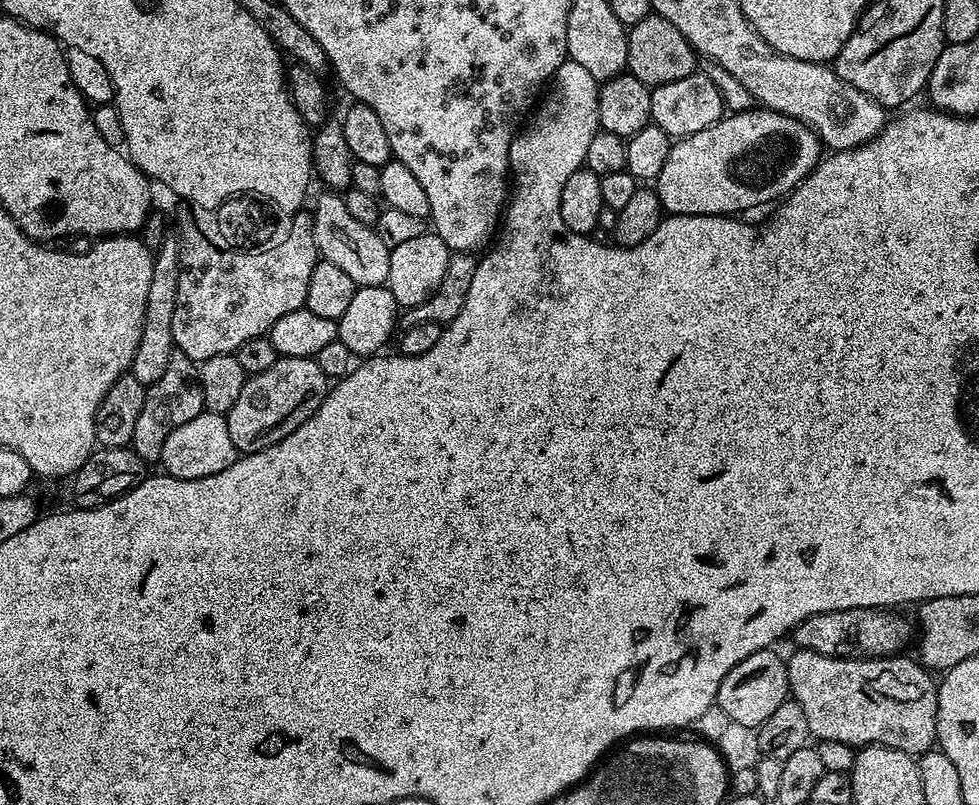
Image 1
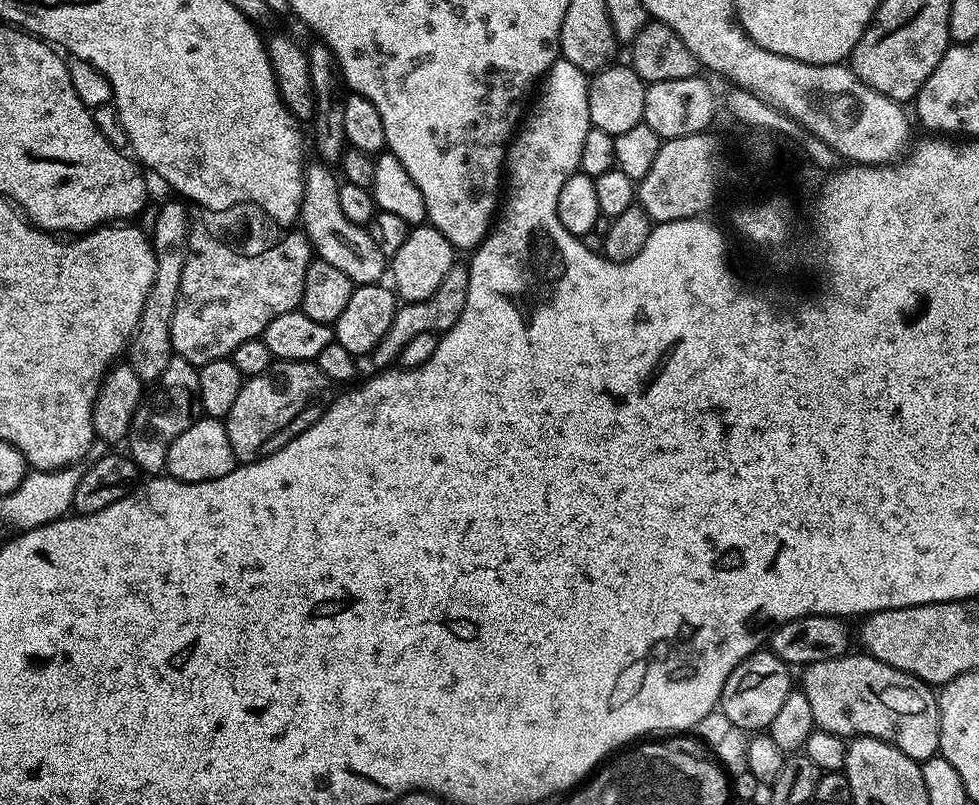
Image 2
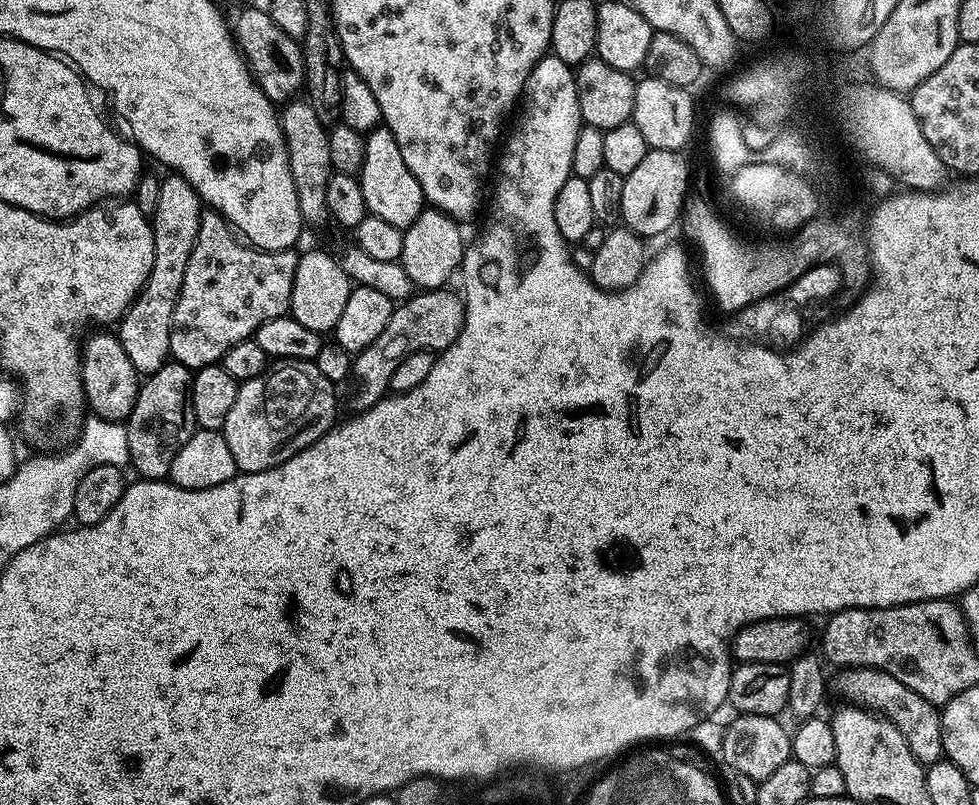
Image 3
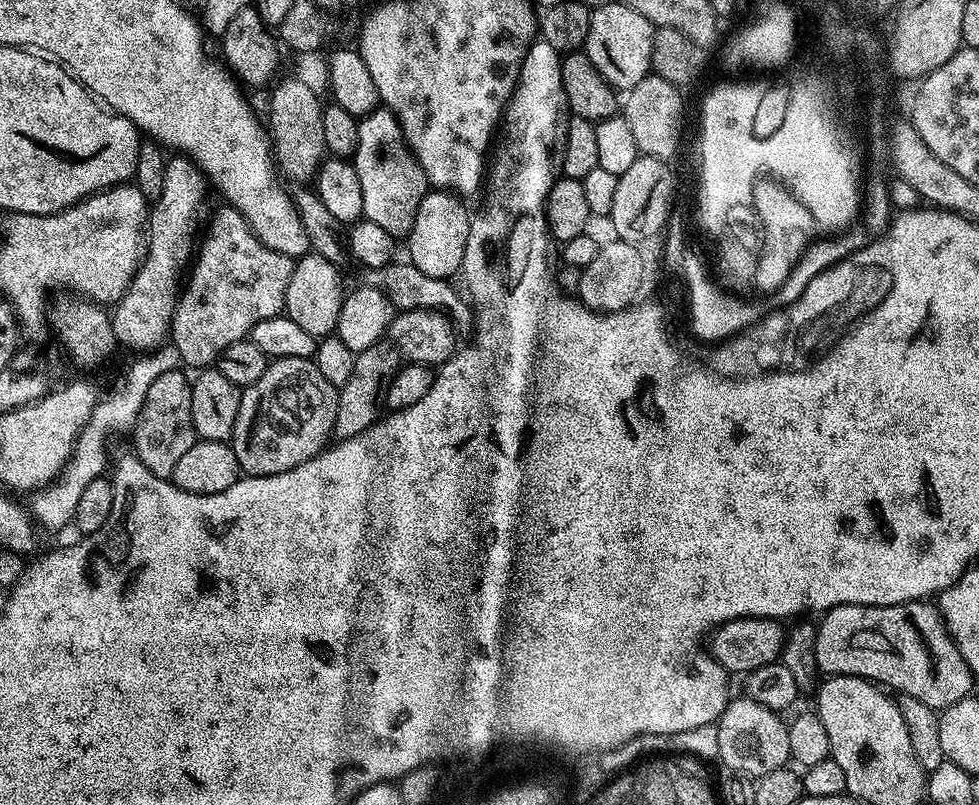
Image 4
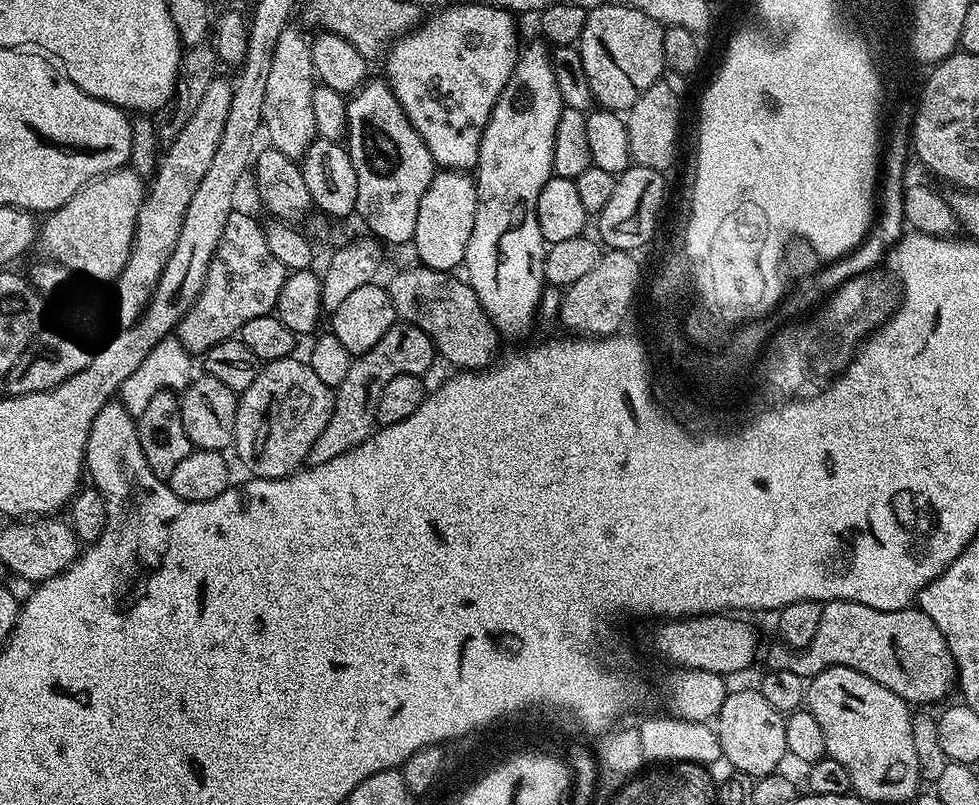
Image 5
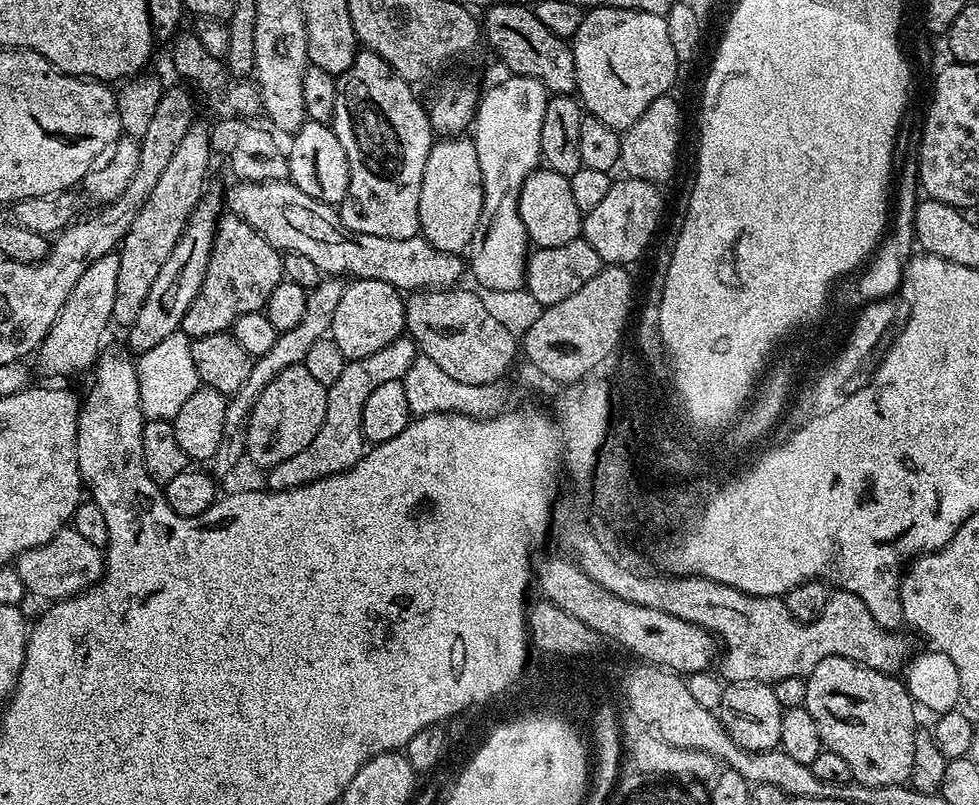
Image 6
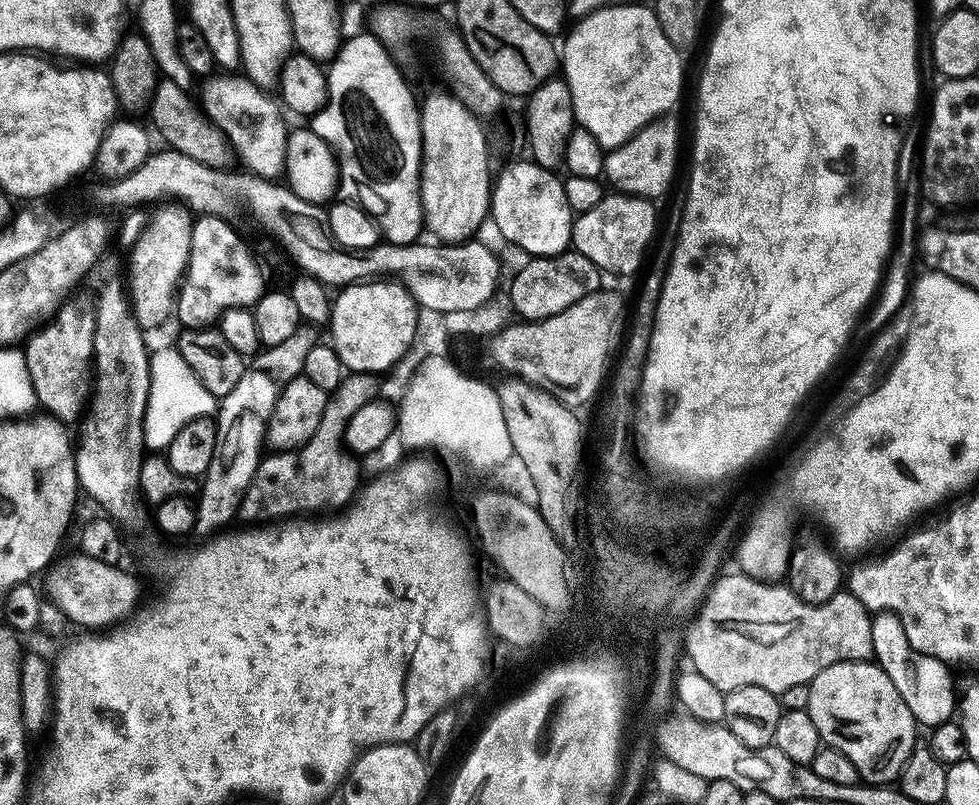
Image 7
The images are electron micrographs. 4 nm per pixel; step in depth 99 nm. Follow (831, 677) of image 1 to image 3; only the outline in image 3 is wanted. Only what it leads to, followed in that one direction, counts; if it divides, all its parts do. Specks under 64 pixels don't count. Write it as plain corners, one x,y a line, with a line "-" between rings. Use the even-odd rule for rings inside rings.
841,667
834,680
837,688
845,696
849,705
877,713
889,720
906,738
906,746
921,764
927,766
936,763
944,756
942,726
940,725
941,709
930,703
922,694
914,694
910,686
902,686
896,676
886,674
877,668

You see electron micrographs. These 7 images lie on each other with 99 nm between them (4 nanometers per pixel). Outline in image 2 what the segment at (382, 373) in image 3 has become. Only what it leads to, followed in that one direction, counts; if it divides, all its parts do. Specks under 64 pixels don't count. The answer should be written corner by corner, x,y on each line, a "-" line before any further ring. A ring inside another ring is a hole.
456,262
446,273
446,278
442,278
438,290
434,290
434,294
430,294
430,298
401,303
396,309
396,317
390,330
386,330
382,342
378,342
378,346
370,353
373,369
387,370
393,367
397,363
402,346
406,346
406,342
410,342
410,338
415,338
418,334
449,332
454,326
454,322
458,322
458,318
466,306
466,290
469,286
470,278
467,267
463,263

